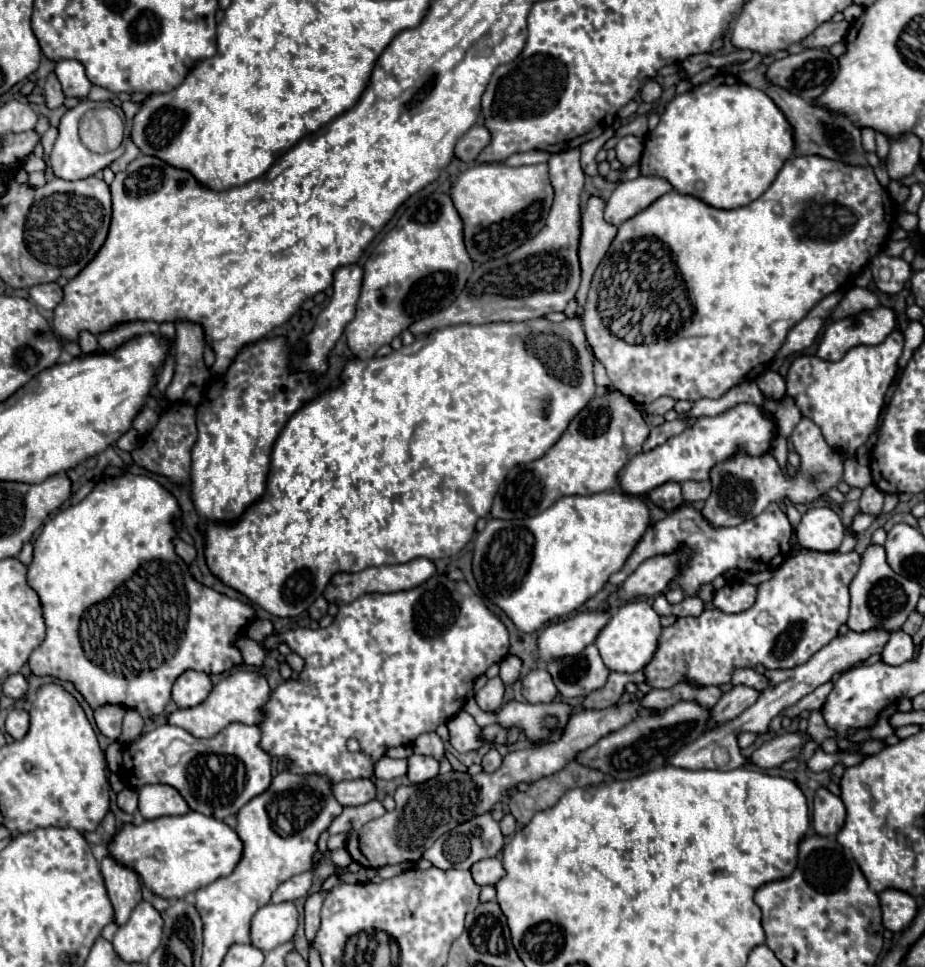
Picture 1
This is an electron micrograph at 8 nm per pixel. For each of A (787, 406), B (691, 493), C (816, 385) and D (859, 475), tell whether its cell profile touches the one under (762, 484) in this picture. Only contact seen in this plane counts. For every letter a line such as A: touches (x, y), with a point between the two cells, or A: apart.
A: touches (795, 426)
B: touches (710, 491)
C: touches (822, 434)
D: touches (843, 471)

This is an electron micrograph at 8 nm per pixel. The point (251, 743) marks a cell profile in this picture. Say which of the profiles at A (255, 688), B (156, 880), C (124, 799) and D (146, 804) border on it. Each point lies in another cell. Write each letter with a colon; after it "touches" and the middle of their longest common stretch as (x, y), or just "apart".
A: touches (211, 736)
B: touches (208, 815)
C: touches (131, 787)
D: touches (170, 786)

